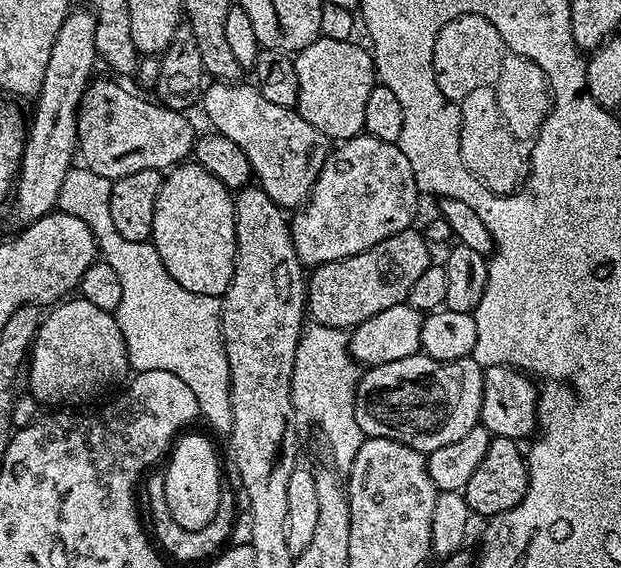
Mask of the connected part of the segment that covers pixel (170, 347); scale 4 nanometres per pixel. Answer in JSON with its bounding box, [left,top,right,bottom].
[56,167,232,435]

